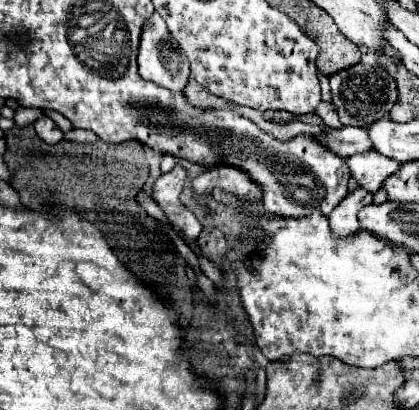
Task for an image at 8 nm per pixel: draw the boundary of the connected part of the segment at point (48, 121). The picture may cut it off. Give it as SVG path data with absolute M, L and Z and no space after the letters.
M41 117L41 119L35 123L35 131L37 131L37 135L39 135L45 143L51 143L51 145L55 145L55 143L59 143L59 141L63 139L61 129L53 123L51 117Z

